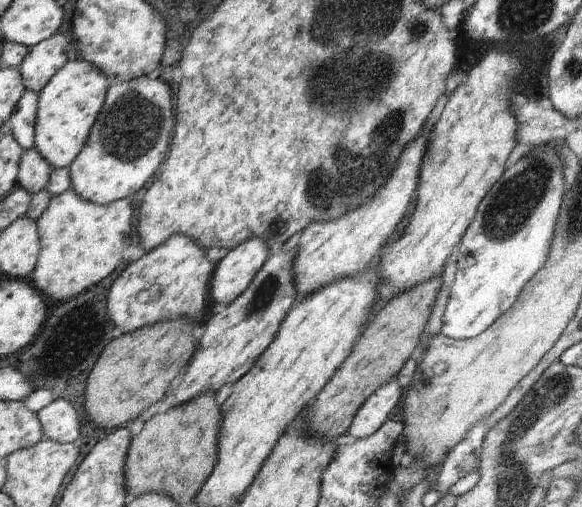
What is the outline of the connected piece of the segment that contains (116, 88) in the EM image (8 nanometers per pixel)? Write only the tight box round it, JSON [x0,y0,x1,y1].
[68,75,174,205]

